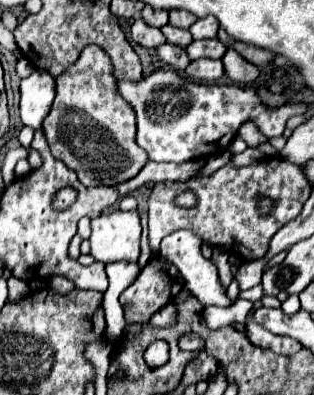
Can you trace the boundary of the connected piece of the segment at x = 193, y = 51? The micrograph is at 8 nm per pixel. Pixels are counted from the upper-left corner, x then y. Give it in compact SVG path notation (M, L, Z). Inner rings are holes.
M211 38L211 40L193 40L185 50L191 60L199 60L199 58L221 58L227 48L217 38Z

